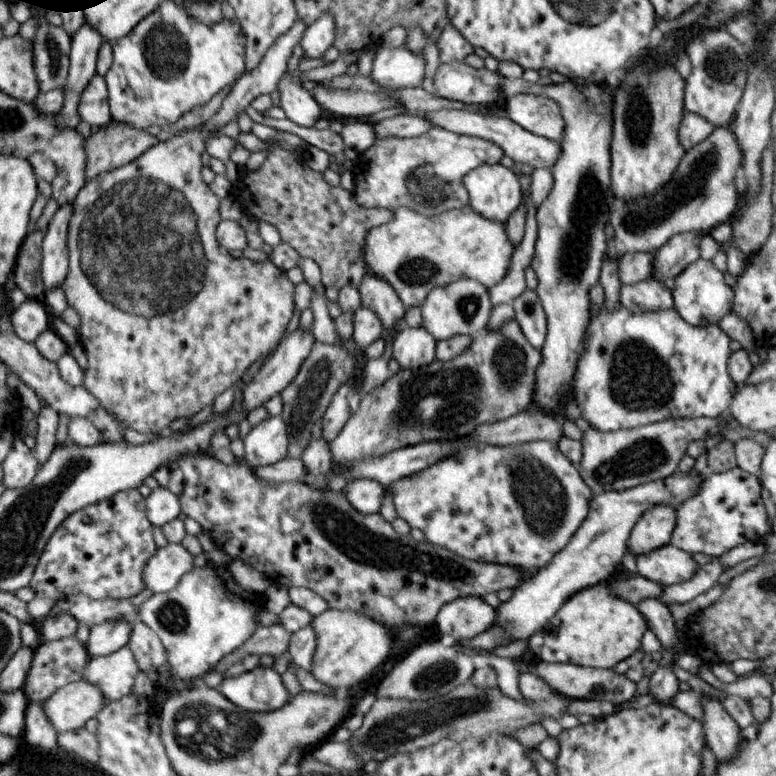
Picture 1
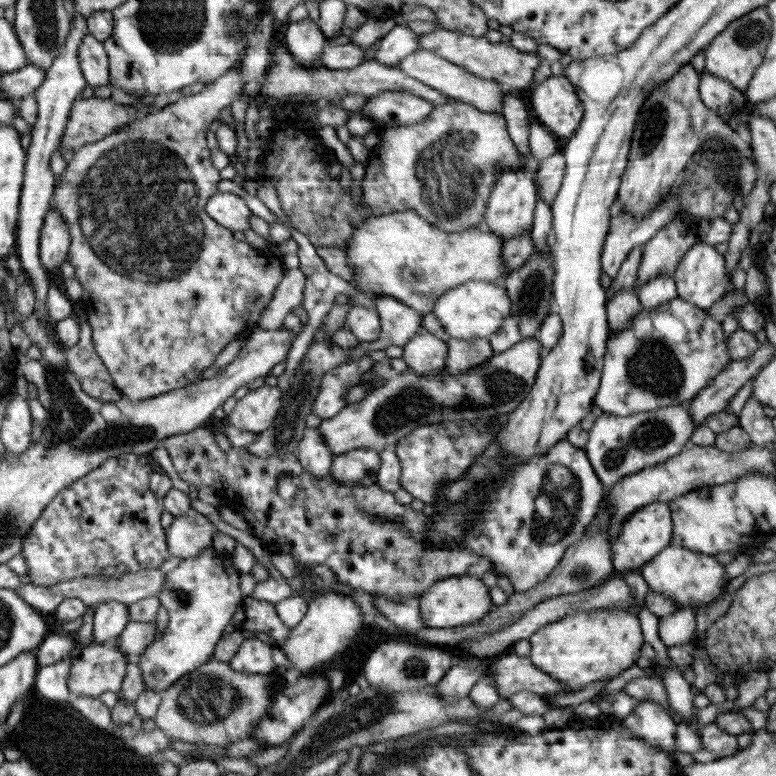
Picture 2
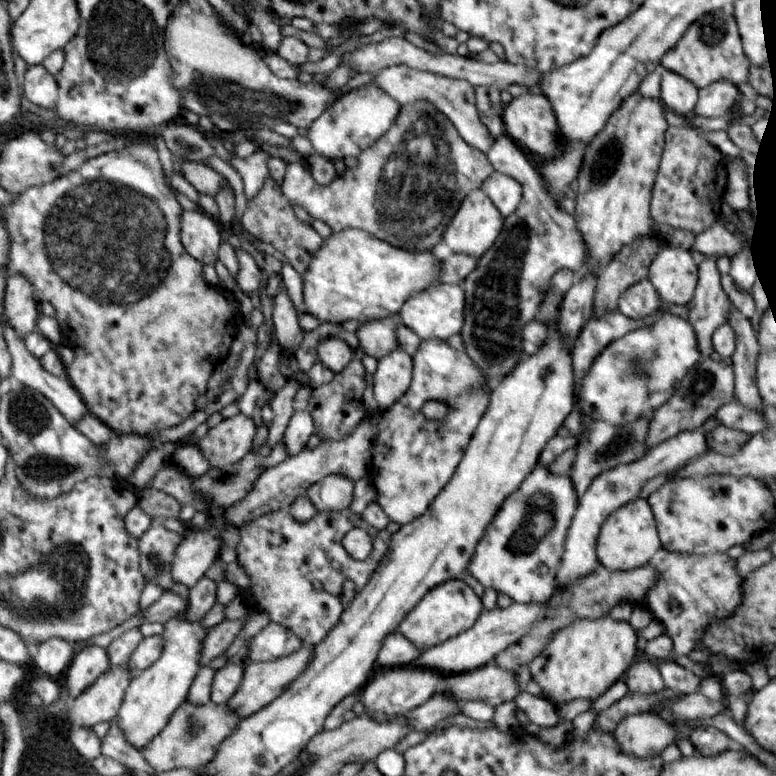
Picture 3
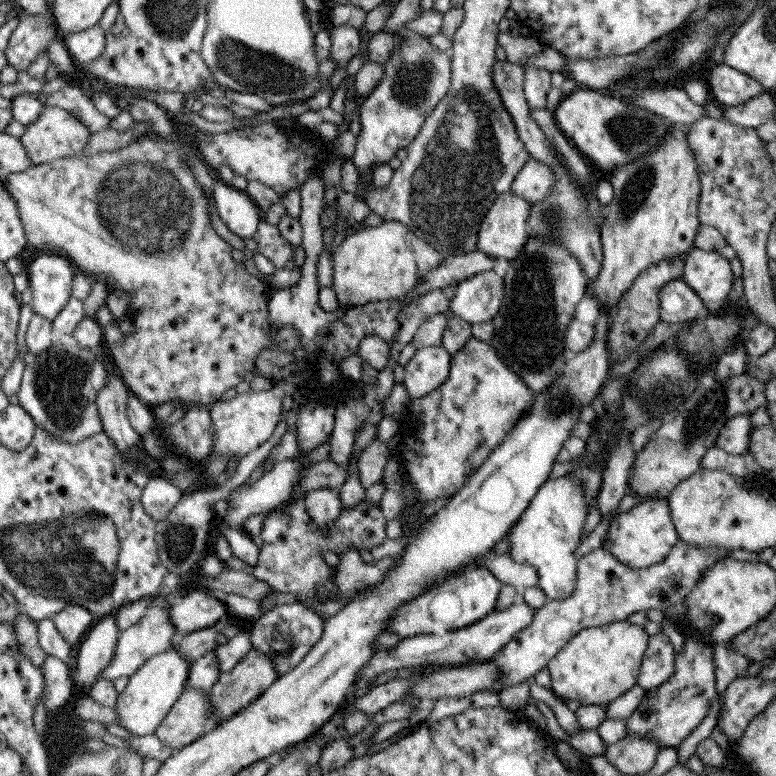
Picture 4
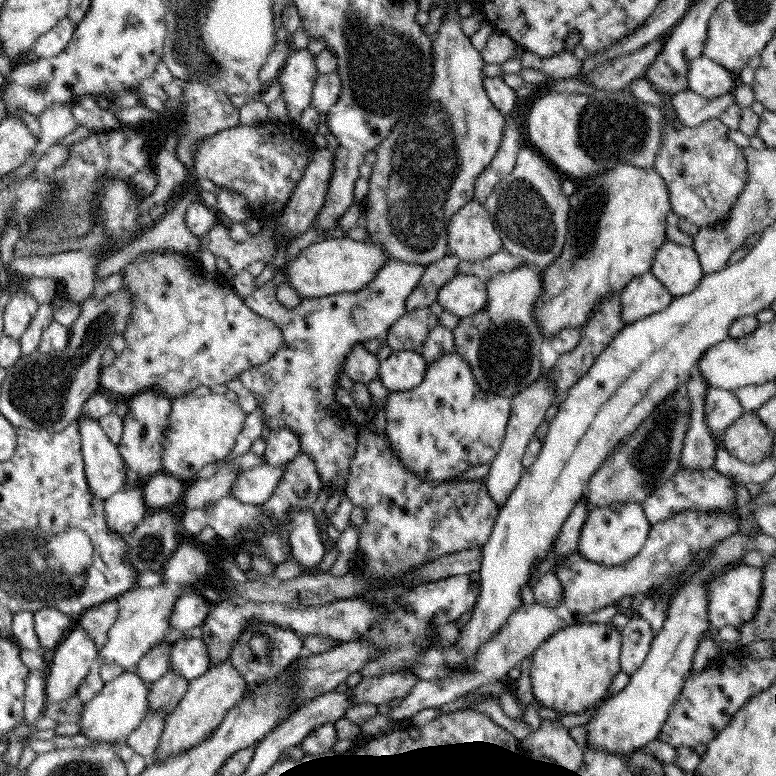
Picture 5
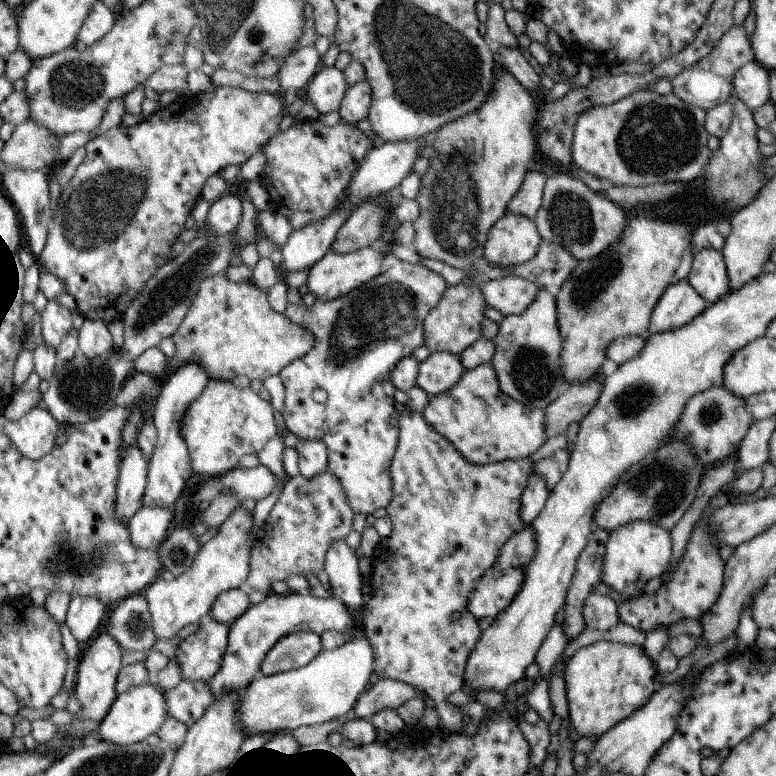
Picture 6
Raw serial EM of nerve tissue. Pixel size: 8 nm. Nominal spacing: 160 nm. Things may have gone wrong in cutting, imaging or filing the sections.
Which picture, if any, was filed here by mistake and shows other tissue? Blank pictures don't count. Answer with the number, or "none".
none

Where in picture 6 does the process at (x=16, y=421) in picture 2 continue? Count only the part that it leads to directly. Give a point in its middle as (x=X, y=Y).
(x=35, y=435)

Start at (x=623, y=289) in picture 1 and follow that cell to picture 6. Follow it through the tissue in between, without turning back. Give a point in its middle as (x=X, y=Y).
(x=679, y=304)

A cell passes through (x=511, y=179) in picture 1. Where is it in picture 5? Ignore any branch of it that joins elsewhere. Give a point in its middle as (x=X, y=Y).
(x=472, y=236)

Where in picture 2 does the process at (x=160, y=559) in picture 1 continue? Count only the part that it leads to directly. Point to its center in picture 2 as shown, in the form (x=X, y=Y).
(x=188, y=536)

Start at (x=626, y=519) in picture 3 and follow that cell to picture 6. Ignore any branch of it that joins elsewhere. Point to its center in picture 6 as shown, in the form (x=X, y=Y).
(x=636, y=553)

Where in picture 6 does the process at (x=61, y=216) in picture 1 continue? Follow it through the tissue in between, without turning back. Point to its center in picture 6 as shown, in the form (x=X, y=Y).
(x=57, y=322)

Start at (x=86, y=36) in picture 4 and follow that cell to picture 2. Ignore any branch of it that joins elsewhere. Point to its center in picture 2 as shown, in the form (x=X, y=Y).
(x=92, y=54)

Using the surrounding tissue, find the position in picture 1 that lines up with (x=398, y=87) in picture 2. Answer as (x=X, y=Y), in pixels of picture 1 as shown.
(x=387, y=113)

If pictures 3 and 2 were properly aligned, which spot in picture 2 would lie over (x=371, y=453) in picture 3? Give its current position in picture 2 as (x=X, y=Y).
(x=400, y=435)

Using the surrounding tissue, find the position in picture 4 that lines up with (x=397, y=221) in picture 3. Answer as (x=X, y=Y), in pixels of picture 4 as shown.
(x=434, y=207)

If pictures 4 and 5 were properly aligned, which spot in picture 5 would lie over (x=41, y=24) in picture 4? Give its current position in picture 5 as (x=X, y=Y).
(x=4, y=29)

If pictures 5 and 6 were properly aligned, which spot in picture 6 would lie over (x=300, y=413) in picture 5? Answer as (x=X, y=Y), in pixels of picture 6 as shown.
(x=331, y=412)

